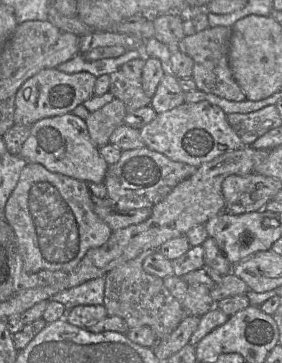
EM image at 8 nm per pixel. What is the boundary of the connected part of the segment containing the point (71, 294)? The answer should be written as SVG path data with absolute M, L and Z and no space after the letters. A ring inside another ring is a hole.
M98 277L73 288L63 290L49 299L65 306L67 317L70 311L78 305L104 305L105 277Z

